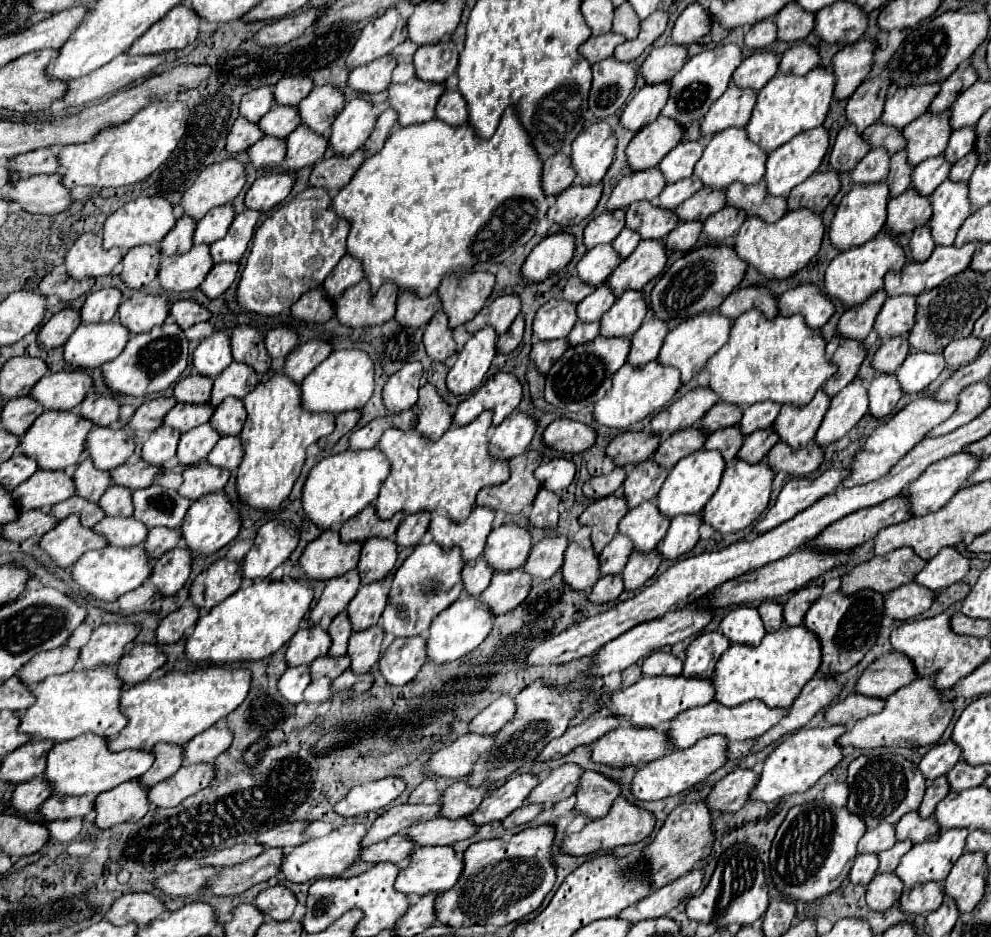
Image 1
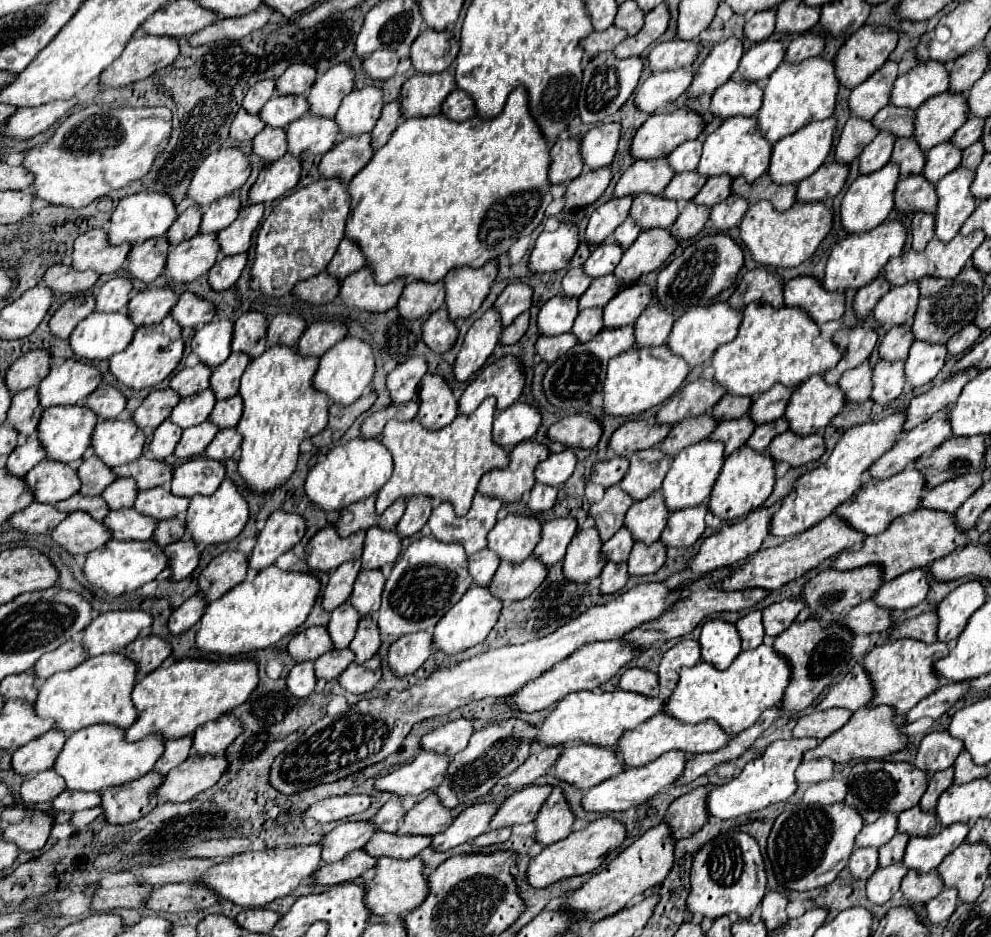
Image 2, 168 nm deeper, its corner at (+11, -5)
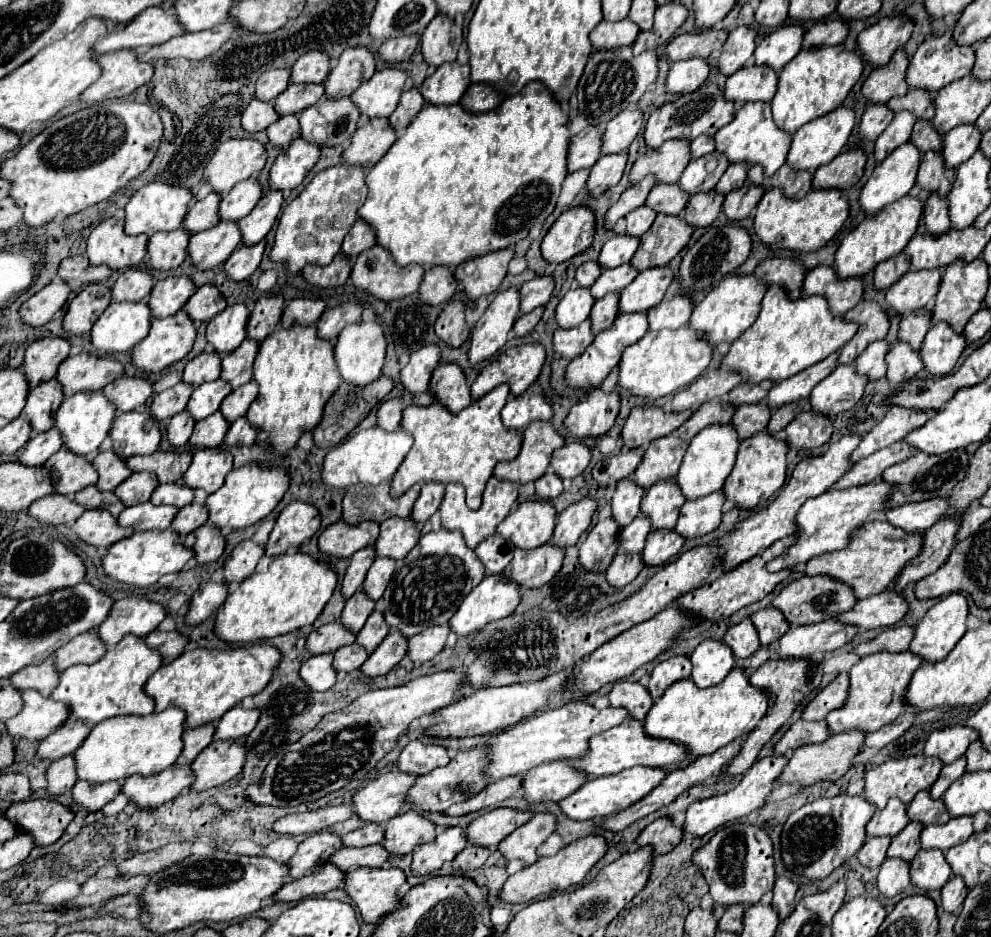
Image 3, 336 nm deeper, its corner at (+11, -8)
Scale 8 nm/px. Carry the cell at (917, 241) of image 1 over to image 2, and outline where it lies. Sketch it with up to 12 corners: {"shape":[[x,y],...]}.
{"shape":[[918,211],[912,219],[912,247],[922,251],[934,237],[934,215]]}

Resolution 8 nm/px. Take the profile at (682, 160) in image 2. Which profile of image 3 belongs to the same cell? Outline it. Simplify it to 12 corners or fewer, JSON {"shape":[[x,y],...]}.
{"shape":[[698,136],[690,142],[690,156],[702,158],[714,152],[712,138]]}

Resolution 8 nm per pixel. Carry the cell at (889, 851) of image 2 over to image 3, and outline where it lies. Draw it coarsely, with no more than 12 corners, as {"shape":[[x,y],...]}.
{"shape":[[910,822],[890,842],[888,858],[910,862],[918,850],[922,824]]}

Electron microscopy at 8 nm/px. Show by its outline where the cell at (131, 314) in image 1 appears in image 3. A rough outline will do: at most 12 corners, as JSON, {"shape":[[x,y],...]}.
{"shape":[[186,276],[156,282],[146,298],[152,318],[176,314],[196,286]]}

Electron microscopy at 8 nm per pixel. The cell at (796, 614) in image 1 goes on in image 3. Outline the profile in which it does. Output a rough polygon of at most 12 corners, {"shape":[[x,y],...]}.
{"shape":[[778,608],[758,610],[750,618],[760,644],[770,644],[790,630]]}

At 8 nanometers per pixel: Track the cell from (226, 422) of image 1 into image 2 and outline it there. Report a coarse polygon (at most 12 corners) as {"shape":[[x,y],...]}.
{"shape":[[240,395],[218,401],[210,421],[220,429],[236,427],[242,417]]}

